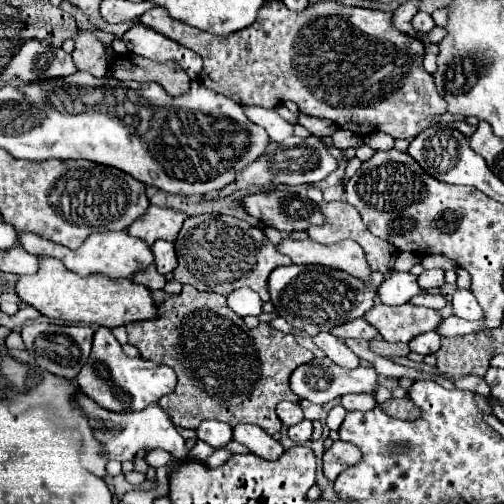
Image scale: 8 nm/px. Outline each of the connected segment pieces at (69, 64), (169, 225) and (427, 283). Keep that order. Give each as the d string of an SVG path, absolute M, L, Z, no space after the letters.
M28 40L6 66L2 78L8 82L10 78L18 76L24 82L32 82L42 78L70 76L76 70L78 68L72 56L66 54L62 48L42 44L40 40Z
M150 206L148 212L128 228L128 234L142 238L148 246L152 246L156 240L174 242L182 228L184 218L186 218L184 212L178 212L172 208Z
M424 270L418 276L418 284L422 290L430 290L430 288L440 288L444 284L444 270Z

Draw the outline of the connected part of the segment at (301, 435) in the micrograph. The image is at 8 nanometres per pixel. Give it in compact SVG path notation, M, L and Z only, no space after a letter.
M302 420L302 422L298 422L298 424L294 424L294 426L288 428L288 436L294 442L306 442L306 440L310 440L312 430L314 430L312 422L310 420Z

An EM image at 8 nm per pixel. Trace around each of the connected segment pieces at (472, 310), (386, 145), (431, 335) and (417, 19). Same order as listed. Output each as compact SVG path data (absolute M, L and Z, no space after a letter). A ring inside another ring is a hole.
M456 290L452 298L452 306L454 306L454 314L466 320L478 320L484 316L478 300L470 290Z
M374 132L370 136L366 136L366 142L374 148L374 150L390 150L394 148L394 138L382 132Z
M426 332L426 334L416 336L414 340L410 340L410 350L418 352L422 356L436 354L438 348L440 348L440 334L438 332Z
M418 12L418 14L414 16L414 28L422 30L422 32L430 32L434 26L436 26L436 24L434 24L434 18L432 18L430 14Z

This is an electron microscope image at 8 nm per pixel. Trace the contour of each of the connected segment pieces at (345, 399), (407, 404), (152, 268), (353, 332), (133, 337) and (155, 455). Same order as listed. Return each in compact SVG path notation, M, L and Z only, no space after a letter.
M346 394L342 396L342 406L346 410L372 410L376 406L376 400L372 394Z
M406 396L406 398L392 398L392 400L386 400L382 404L378 404L378 408L394 418L400 418L400 420L416 420L420 416L420 410L414 406L414 402Z
M150 264L146 270L136 272L132 280L146 288L164 288L166 286L166 278L156 270L156 264Z
M356 318L356 320L350 320L346 324L340 324L338 328L332 330L332 334L342 338L342 340L344 338L366 338L366 340L372 340L378 334L378 330L372 328L364 318Z
M184 286L180 294L166 298L158 306L156 318L126 324L126 332L128 342L140 350L142 358L166 364L176 372L176 390L162 396L158 400L158 406L168 412L170 420L176 426L192 430L196 430L202 420L222 420L230 426L238 422L250 422L266 430L266 434L274 436L282 428L282 422L276 416L276 404L280 400L300 402L300 398L290 392L290 374L294 372L294 368L314 358L310 350L302 348L296 342L294 334L284 334L276 328L270 328L270 324L248 328L238 314L230 312L226 296L214 292L200 292L194 286Z
M158 448L158 450L150 450L150 452L148 452L146 462L148 462L152 468L160 468L160 466L170 464L170 462L172 462L172 456L170 456L170 452Z

